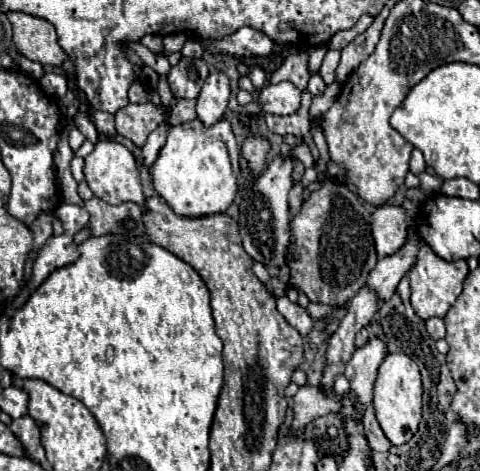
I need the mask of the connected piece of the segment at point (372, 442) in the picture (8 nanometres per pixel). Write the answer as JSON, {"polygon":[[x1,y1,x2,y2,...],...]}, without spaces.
{"polygon":[[371,404,365,408,365,414,363,414,363,430,365,430,365,436,367,436,369,448,373,452,389,452,391,444,385,438,383,430,381,430,377,418,375,418,375,412,373,412,373,406]]}

